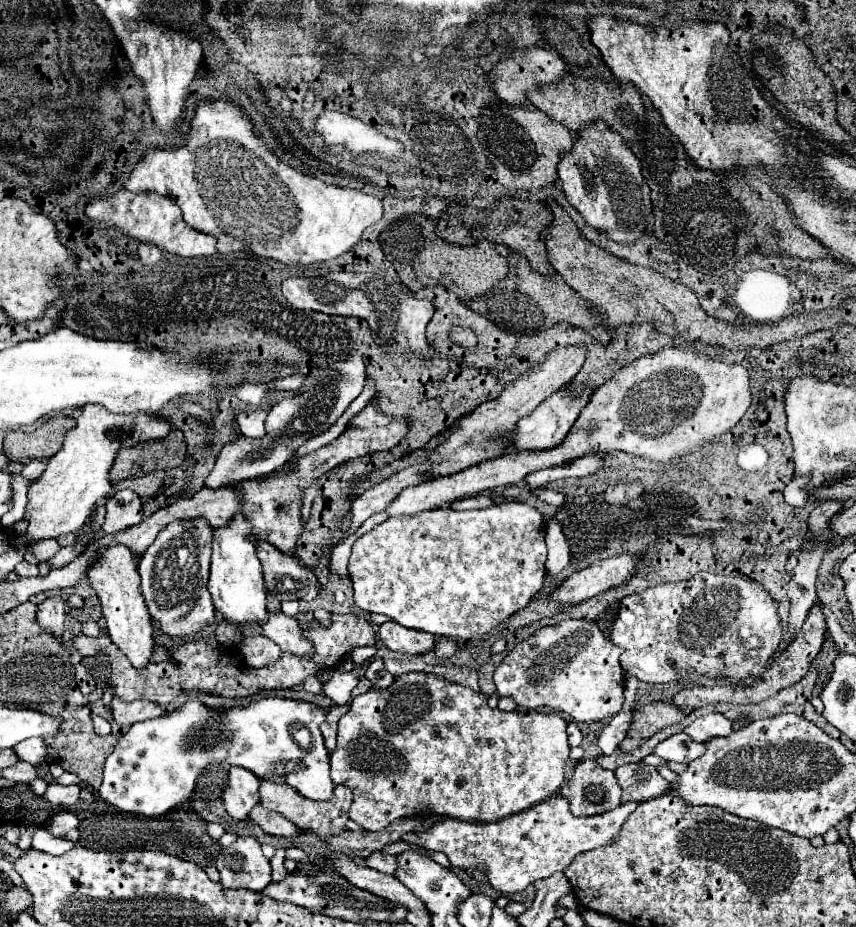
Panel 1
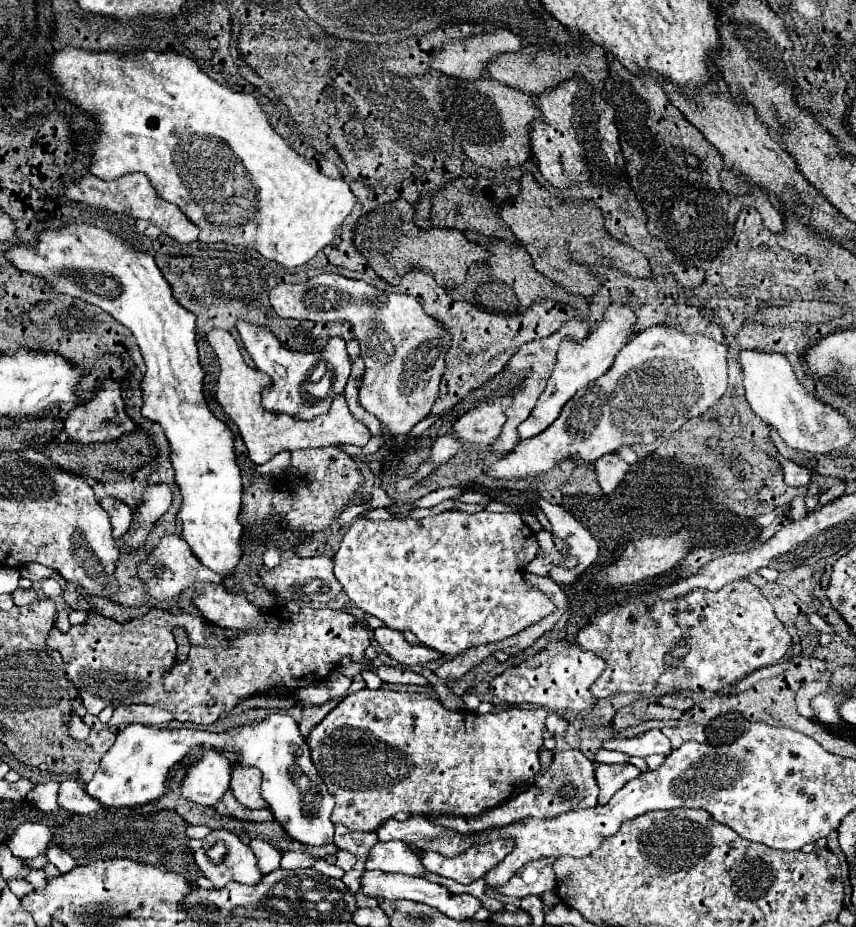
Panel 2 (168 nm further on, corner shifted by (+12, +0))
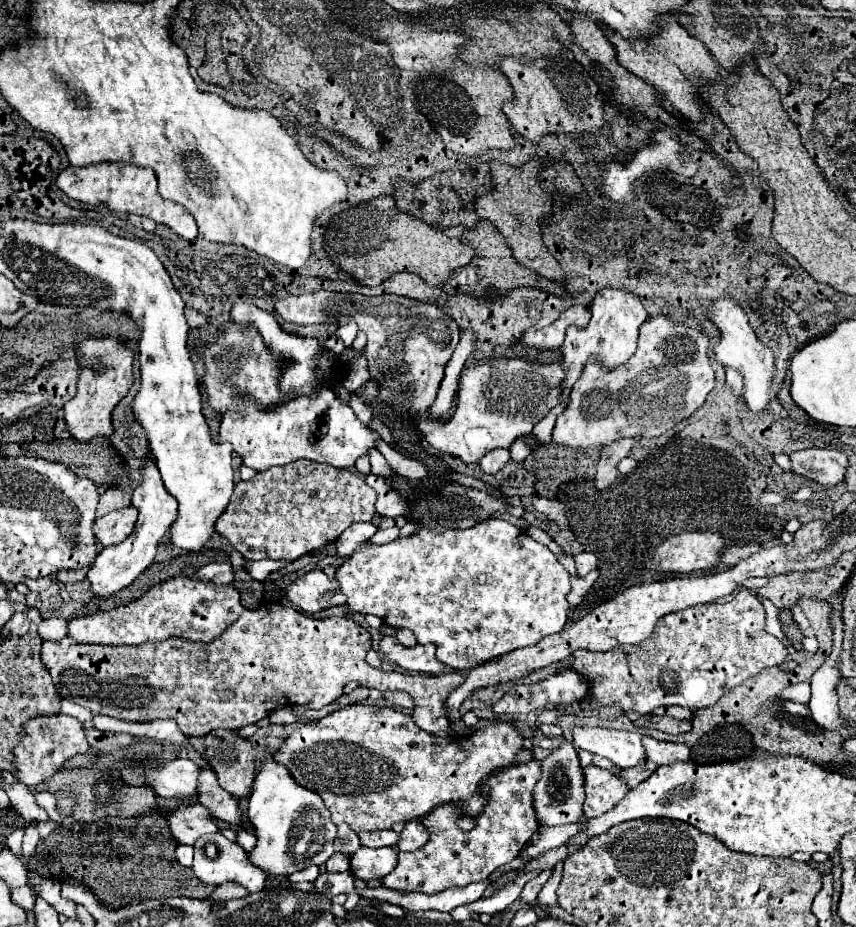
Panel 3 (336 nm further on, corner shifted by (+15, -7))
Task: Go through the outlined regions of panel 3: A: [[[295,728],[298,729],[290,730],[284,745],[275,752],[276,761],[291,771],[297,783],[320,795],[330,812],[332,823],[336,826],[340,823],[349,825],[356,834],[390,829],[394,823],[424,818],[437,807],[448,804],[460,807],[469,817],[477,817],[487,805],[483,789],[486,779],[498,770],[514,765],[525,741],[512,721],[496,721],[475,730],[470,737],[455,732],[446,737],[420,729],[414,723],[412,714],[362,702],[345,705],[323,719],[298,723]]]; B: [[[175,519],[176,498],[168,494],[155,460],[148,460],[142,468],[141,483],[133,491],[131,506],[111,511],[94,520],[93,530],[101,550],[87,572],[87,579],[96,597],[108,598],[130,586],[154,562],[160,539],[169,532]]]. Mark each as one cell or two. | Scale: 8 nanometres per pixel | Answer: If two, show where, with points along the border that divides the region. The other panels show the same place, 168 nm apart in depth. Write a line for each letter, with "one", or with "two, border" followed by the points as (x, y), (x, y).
A: one
B: two, border (131, 506), (136, 510), (136, 520), (130, 533), (121, 541), (101, 548)

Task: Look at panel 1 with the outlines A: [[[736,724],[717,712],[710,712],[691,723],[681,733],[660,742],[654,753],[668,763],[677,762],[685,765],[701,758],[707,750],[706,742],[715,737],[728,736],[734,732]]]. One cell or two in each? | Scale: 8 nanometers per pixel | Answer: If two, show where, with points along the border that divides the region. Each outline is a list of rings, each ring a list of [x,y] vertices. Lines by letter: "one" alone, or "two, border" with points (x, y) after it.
A: two, border (683, 731), (696, 741), (705, 743)

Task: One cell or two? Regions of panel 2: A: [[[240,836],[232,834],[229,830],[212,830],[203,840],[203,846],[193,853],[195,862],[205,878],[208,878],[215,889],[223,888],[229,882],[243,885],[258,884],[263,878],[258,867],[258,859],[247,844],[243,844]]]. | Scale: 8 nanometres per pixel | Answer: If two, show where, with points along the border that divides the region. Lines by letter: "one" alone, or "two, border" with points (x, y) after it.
A: one

